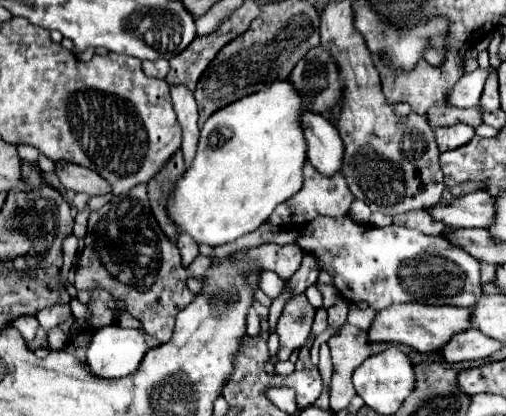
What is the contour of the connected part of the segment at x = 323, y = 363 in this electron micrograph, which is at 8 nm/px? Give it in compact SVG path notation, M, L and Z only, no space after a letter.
M327 343L321 345L319 373L321 373L321 377L323 377L323 383L329 387L329 383L331 383L331 355L329 355L329 347L327 347Z

